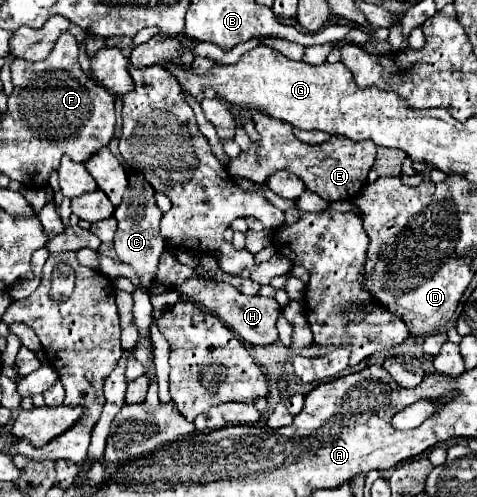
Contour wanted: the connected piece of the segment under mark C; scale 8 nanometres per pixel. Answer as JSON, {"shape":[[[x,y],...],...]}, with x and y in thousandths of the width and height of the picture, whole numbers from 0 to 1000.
{"shape":[[[289,346],[268,350],[268,382],[260,386],[252,419],[239,423],[239,439],[247,443],[247,463],[239,475],[239,499],[247,511],[247,523],[260,531],[273,531],[298,571],[319,571],[319,547],[327,547],[327,531],[335,519],[335,507],[348,503],[344,479],[331,467],[340,423],[331,419],[323,402],[323,378],[306,366],[306,358]]]}

